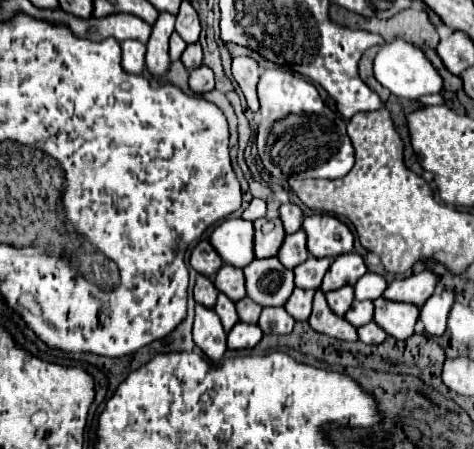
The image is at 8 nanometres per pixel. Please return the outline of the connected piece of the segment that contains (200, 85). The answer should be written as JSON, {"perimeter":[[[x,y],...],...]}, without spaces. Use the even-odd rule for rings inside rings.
{"perimeter":[[[201,65],[201,67],[193,69],[191,71],[191,77],[189,77],[189,87],[195,93],[207,93],[207,91],[211,91],[215,87],[213,71],[207,65]]]}

